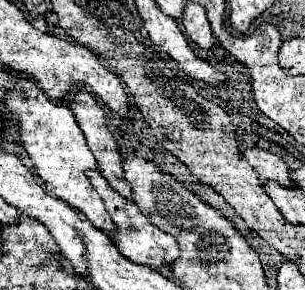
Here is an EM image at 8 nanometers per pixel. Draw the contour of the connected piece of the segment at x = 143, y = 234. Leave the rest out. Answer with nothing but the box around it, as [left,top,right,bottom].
[87,171,181,269]

